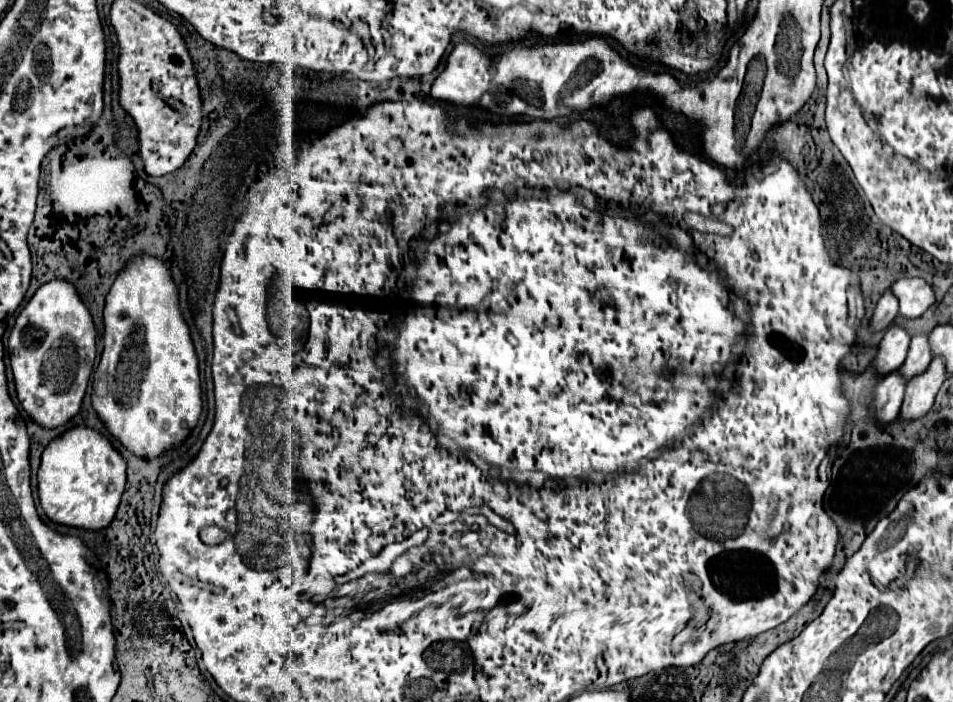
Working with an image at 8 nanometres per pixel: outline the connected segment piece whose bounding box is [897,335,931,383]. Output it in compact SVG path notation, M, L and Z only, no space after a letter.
M919 335L919 337L913 337L913 339L911 339L907 359L905 359L905 363L899 367L897 373L905 379L905 383L909 383L913 377L921 375L921 373L927 369L929 363L931 363L931 353L929 353L927 337Z

